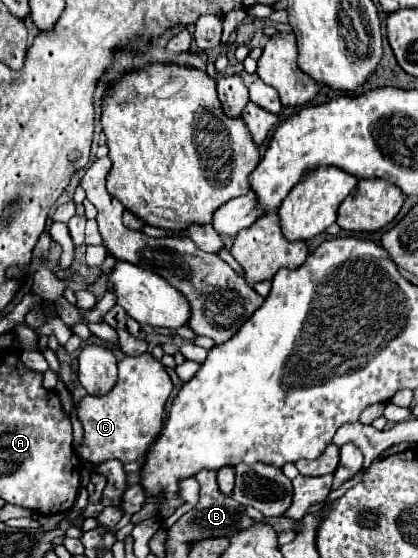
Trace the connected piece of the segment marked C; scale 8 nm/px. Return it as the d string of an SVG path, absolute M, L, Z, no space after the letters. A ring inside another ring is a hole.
M149 353L137 357L125 357L119 363L119 379L117 385L103 397L85 395L77 407L77 419L83 425L83 443L77 453L83 461L103 463L107 459L119 459L121 463L137 461L141 455L139 431L143 429L143 453L147 453L149 445L159 435L165 419L165 403L173 391L171 377L167 375L161 361L151 357Z

